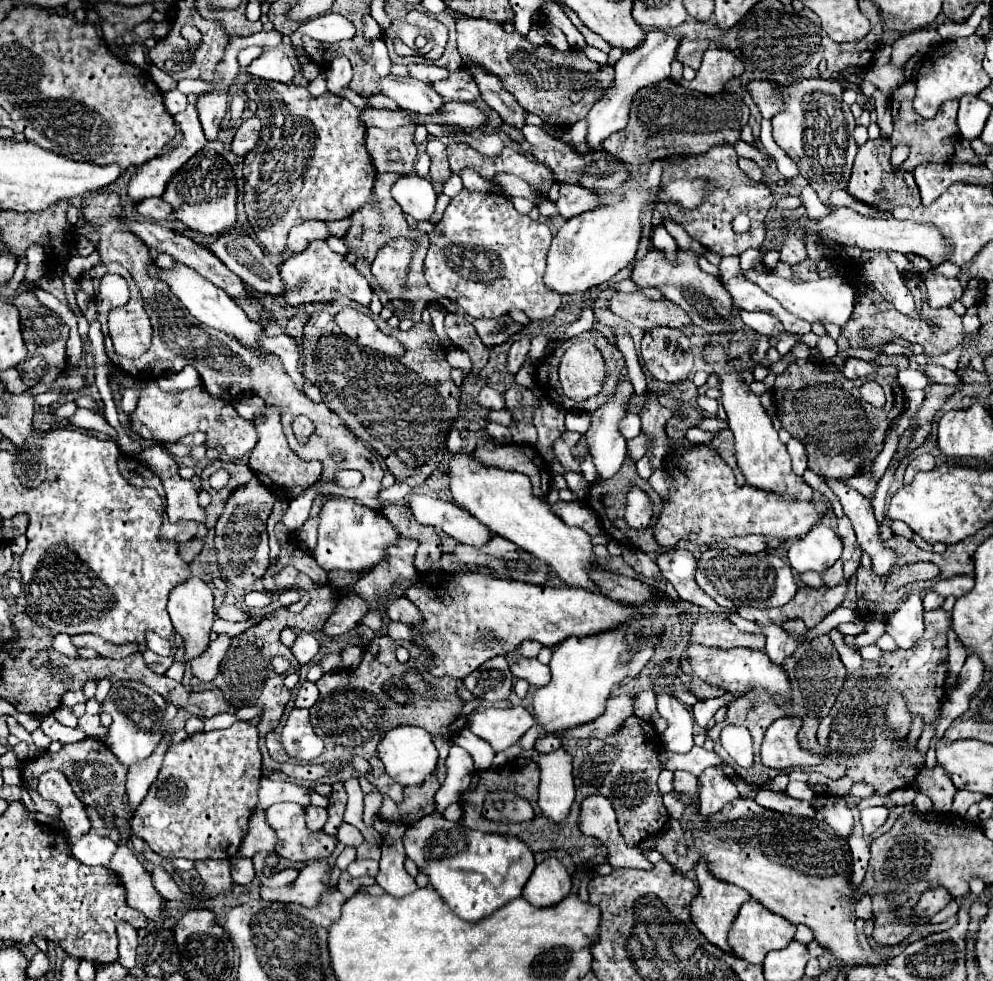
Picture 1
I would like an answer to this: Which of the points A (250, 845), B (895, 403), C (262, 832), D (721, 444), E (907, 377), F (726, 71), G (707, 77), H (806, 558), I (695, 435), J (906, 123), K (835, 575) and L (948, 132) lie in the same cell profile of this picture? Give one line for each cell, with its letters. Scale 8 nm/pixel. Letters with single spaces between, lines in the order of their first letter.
A C
B
D
E
F G
H
I
J L
K

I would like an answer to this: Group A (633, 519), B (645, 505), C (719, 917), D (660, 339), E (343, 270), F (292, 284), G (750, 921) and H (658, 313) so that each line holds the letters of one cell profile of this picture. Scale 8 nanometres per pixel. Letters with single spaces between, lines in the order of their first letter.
A B
C
D
E F
G
H

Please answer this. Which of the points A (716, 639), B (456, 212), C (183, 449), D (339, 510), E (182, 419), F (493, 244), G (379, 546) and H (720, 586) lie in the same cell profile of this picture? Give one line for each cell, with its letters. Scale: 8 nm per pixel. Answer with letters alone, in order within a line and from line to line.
A
B F
C
D G
E
H

